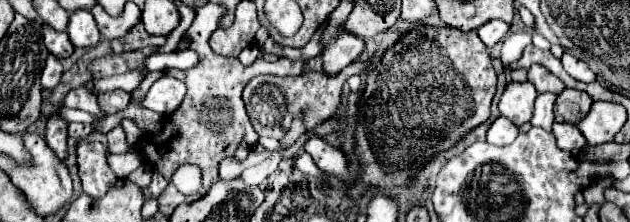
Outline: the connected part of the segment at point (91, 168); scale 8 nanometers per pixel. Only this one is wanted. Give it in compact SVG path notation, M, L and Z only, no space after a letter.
M78 143L78 175L82 179L84 193L94 199L106 195L106 191L116 183L116 175L108 165L108 155L110 151L102 143Z

